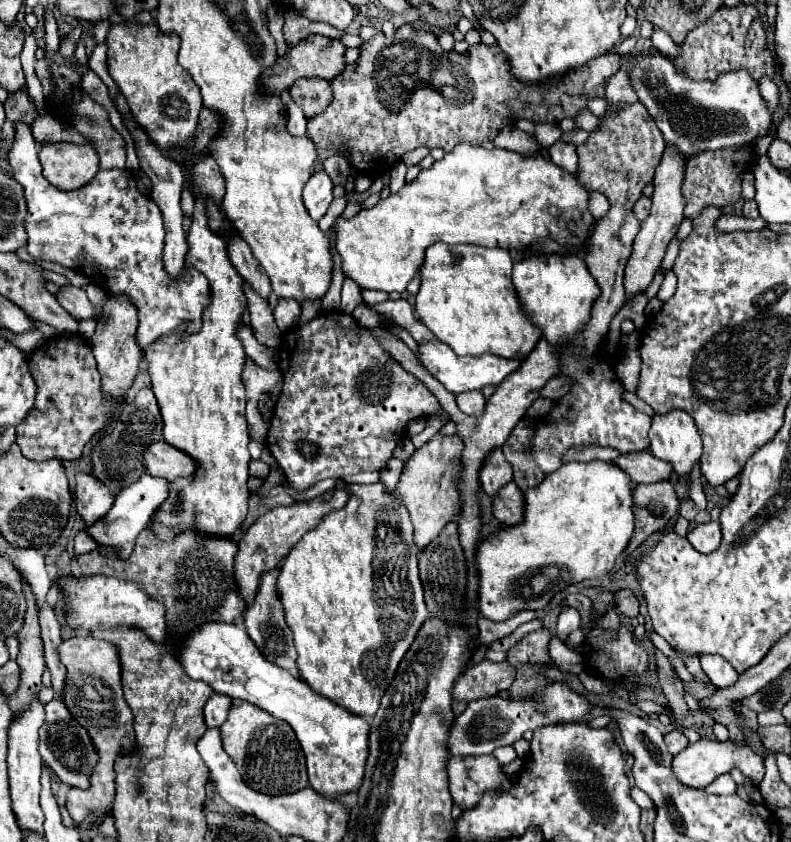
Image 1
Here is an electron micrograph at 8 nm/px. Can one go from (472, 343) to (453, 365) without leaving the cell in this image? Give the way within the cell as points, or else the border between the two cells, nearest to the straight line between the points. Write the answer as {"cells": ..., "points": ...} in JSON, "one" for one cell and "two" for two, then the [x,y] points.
{"cells":"two","points":[[438,339],[451,346],[459,356],[480,358],[483,354],[495,354],[495,356],[501,356],[501,358],[522,359]]}

